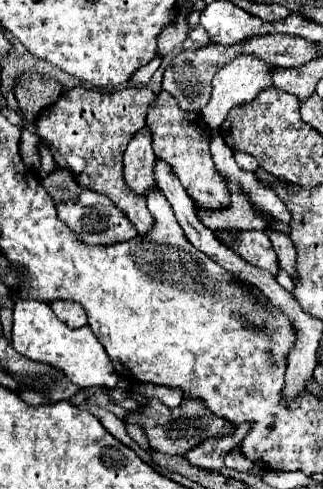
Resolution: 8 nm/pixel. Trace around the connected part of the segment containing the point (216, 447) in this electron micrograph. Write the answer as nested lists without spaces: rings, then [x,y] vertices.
[[[245,422],[240,424],[233,430],[233,434],[229,436],[219,436],[219,438],[209,438],[209,440],[203,440],[201,444],[197,444],[195,448],[191,448],[185,458],[193,464],[193,466],[199,466],[203,470],[221,470],[223,468],[223,460],[225,456],[237,448],[239,443],[242,443],[244,437],[249,433],[251,424]]]

